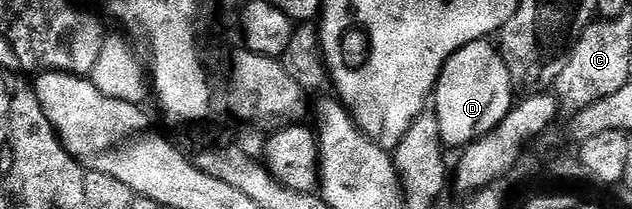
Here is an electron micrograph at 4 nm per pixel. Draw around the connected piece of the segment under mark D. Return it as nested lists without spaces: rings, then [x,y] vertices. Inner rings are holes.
[[[490,41],[474,42],[458,50],[444,64],[433,95],[433,112],[441,124],[444,147],[466,148],[497,128],[497,124],[505,120],[512,108],[511,94],[513,95],[513,87],[509,68],[503,55]]]

